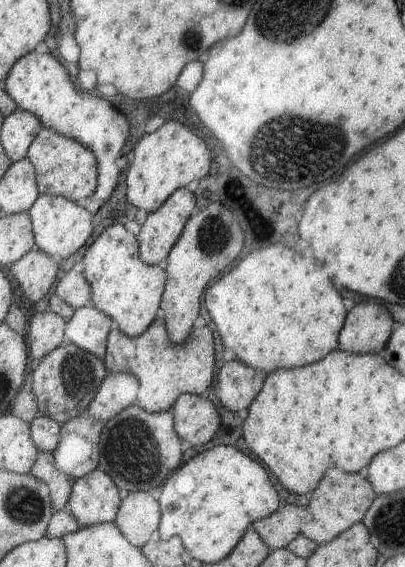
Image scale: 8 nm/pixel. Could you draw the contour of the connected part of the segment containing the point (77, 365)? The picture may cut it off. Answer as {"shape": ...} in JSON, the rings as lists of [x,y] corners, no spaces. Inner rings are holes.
{"shape":[[[63,342],[46,353],[31,371],[31,393],[41,416],[49,416],[58,424],[64,424],[76,415],[85,414],[85,409],[97,393],[99,384],[107,371],[101,359],[74,343]]]}

